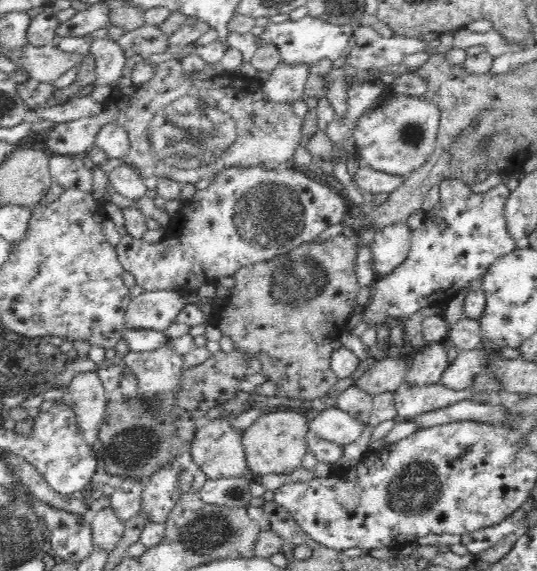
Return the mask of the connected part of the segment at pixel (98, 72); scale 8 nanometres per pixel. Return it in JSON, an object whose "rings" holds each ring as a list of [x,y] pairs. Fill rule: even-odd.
{"rings":[[[109,37],[97,38],[91,45],[90,53],[96,59],[93,85],[111,85],[122,77],[126,57],[124,50],[113,40]]]}

